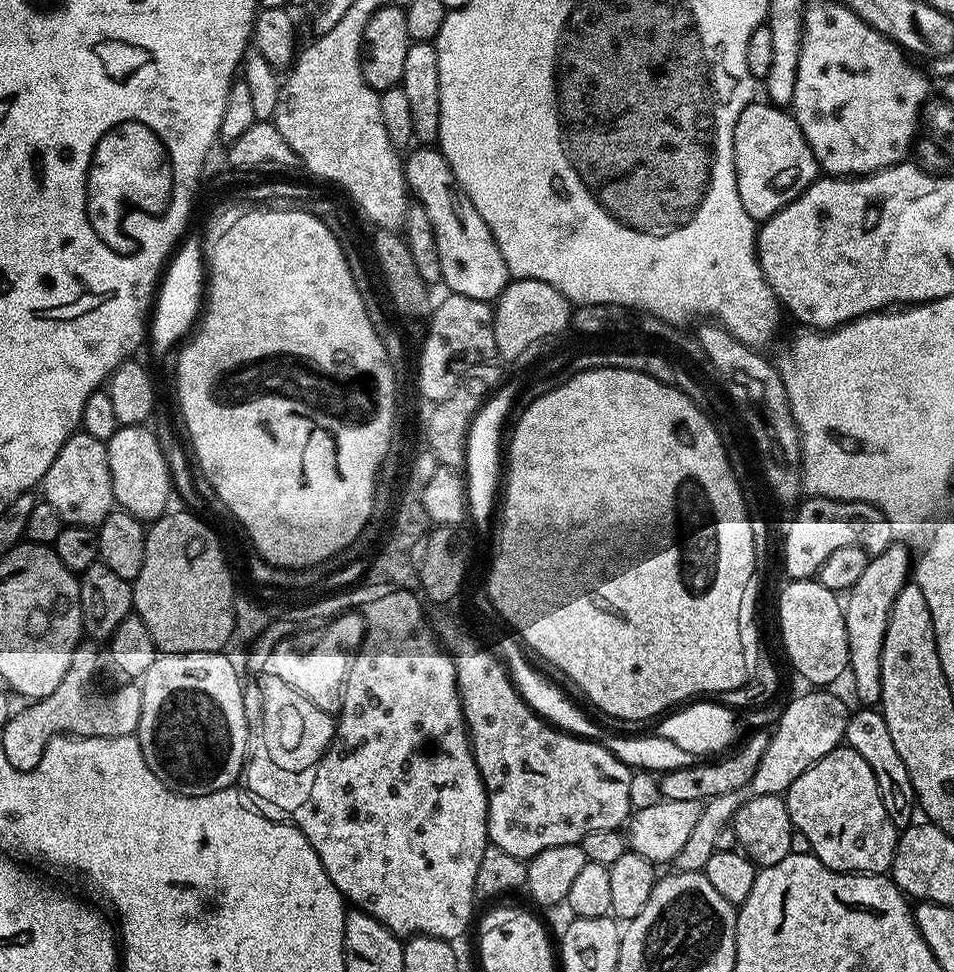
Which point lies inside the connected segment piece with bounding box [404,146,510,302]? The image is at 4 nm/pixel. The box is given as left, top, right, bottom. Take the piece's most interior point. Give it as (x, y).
(472, 266)

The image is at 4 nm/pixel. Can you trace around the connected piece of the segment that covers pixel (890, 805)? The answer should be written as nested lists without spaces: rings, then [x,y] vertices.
[[[872,706],[857,707],[848,717],[848,725],[844,731],[844,744],[858,754],[862,754],[870,770],[874,770],[874,778],[882,794],[882,806],[886,806],[886,814],[890,814],[890,822],[894,822],[898,830],[907,828],[914,820],[912,811],[915,813],[918,808],[916,791],[906,770],[906,762],[902,762],[902,757],[894,747],[894,738],[890,738],[890,726],[886,726],[883,711]]]

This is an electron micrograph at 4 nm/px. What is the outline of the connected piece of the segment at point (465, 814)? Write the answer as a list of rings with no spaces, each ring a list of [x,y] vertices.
[[[407,587],[388,590],[385,596],[376,596],[365,608],[362,615],[366,625],[364,641],[356,649],[349,665],[348,676],[344,679],[344,691],[340,702],[335,732],[324,756],[307,772],[300,772],[298,778],[288,778],[290,782],[276,782],[274,776],[258,776],[258,772],[243,772],[242,784],[247,790],[254,790],[260,798],[257,812],[266,818],[279,820],[281,824],[292,824],[314,846],[330,882],[343,894],[345,901],[353,909],[378,918],[396,936],[437,936],[449,942],[456,939],[468,928],[472,920],[472,904],[477,903],[474,878],[478,878],[478,866],[482,854],[490,846],[488,838],[488,795],[472,753],[472,742],[468,735],[468,725],[464,722],[464,708],[460,704],[460,691],[456,685],[456,667],[451,656],[434,635],[434,628],[424,617],[421,597],[408,592]]]

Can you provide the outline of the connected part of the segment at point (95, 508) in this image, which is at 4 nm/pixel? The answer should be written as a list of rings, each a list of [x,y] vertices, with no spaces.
[[[82,430],[73,432],[62,450],[58,450],[54,462],[50,462],[50,470],[46,470],[42,481],[43,488],[43,503],[54,506],[65,525],[77,524],[87,528],[99,526],[113,512],[116,504],[107,443]]]

